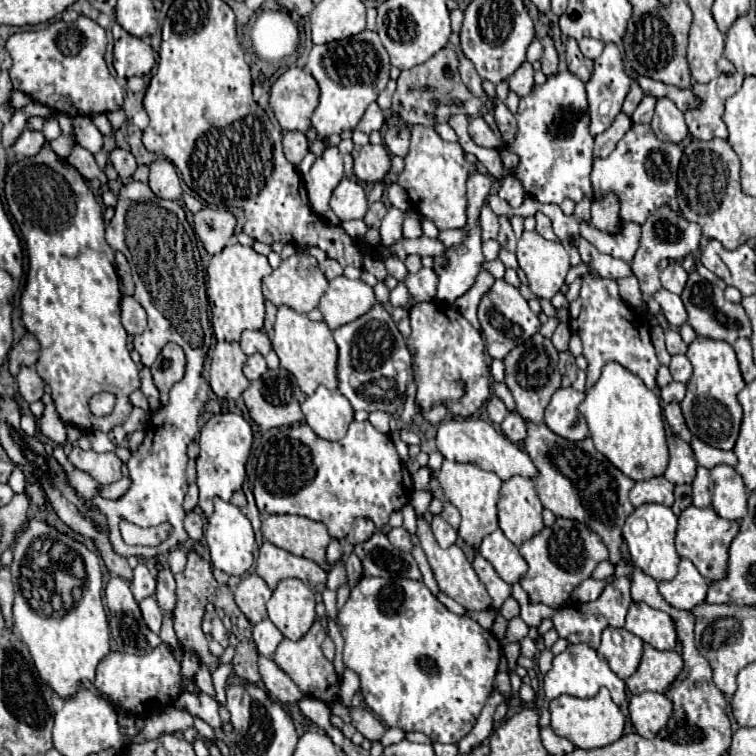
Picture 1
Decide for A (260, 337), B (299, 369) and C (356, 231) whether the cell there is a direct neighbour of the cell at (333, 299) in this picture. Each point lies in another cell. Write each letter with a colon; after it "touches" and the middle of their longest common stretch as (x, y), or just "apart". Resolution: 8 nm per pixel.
A: apart
B: touches (327, 325)
C: apart

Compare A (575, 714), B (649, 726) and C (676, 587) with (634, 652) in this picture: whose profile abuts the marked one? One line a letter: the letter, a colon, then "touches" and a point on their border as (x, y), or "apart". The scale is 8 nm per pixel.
A: apart
B: apart
C: apart

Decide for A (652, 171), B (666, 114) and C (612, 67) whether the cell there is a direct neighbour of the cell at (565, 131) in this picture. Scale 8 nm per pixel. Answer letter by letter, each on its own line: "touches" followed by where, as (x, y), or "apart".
A: touches (590, 178)
B: apart
C: touches (589, 110)

